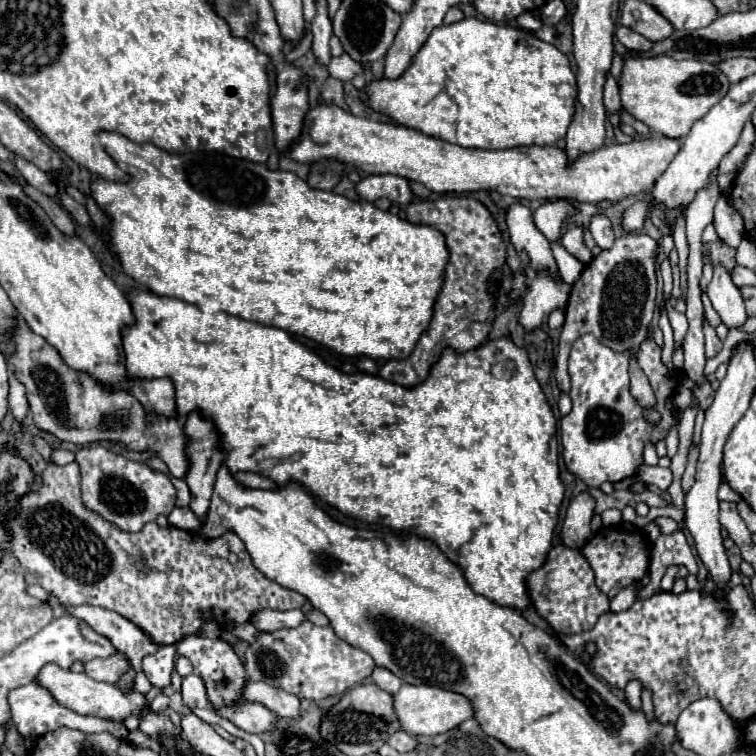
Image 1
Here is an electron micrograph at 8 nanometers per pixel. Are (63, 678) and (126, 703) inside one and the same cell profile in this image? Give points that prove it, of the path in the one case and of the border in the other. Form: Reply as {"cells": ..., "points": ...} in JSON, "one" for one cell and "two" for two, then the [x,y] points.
{"cells":"one","points":[[95,692]]}

